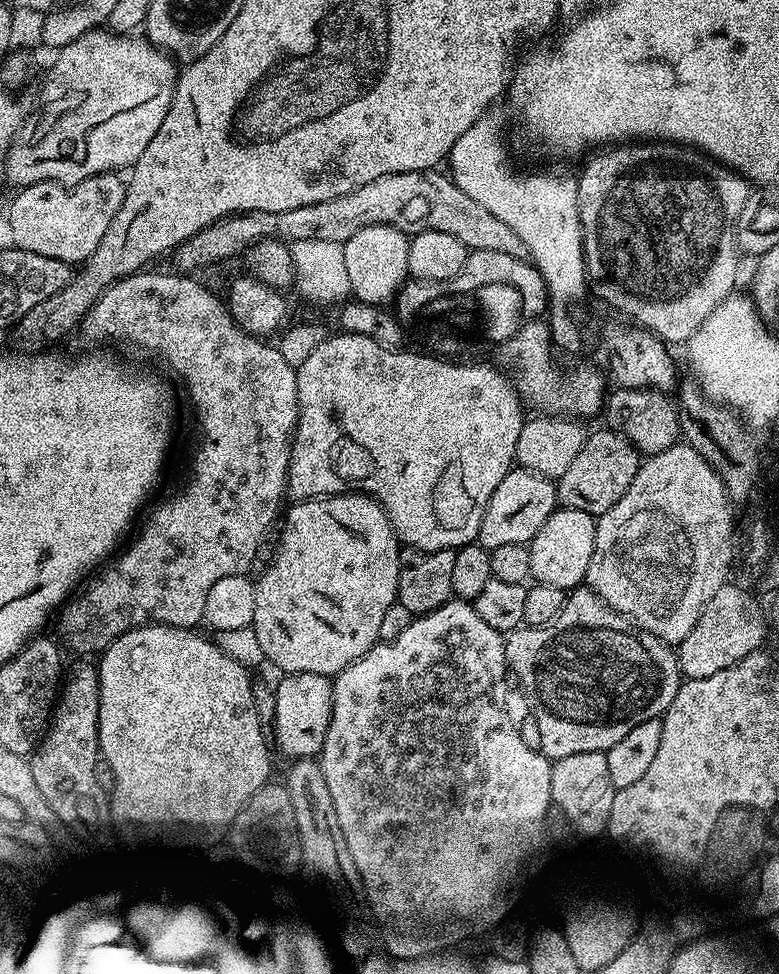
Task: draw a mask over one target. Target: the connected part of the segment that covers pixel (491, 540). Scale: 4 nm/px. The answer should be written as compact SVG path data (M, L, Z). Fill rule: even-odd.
M514 466L498 482L480 523L479 543L491 550L506 544L528 544L558 507L558 488L549 477L523 466Z

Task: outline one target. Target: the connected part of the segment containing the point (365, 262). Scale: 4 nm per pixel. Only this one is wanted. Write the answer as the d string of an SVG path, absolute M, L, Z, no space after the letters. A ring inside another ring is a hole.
M371 224L343 242L346 271L350 273L350 286L357 301L379 305L380 300L391 301L409 279L409 233L390 224Z

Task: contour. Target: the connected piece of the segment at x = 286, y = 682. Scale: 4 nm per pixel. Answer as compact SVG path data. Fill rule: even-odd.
M292 670L276 688L276 740L288 758L315 757L332 717L332 680L320 670Z

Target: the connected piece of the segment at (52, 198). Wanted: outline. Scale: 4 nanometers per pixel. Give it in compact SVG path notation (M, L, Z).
M101 174L91 176L81 184L74 184L71 187L45 182L43 184L29 184L21 187L20 192L12 200L8 208L8 228L12 231L15 247L25 248L27 252L37 252L43 256L53 256L64 260L70 266L79 265L87 260L88 255L102 242L102 234L110 226L110 222L116 217L116 211L124 201L124 189L126 187L123 179L119 180L116 174Z

